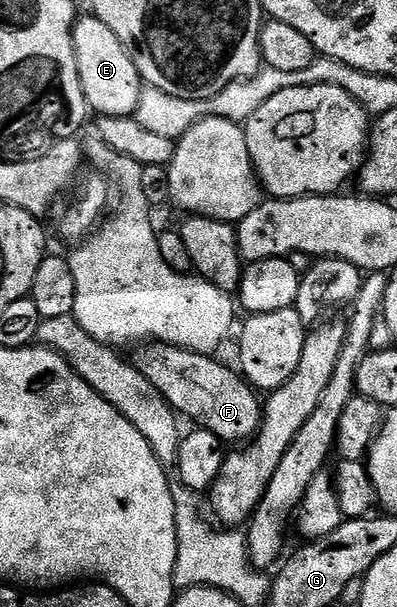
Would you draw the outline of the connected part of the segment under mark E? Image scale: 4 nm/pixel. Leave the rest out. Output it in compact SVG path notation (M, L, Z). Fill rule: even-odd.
M82 16L73 26L75 55L79 63L79 79L90 110L102 117L133 117L137 112L143 82L133 62L133 54L119 43L115 31L99 18Z

